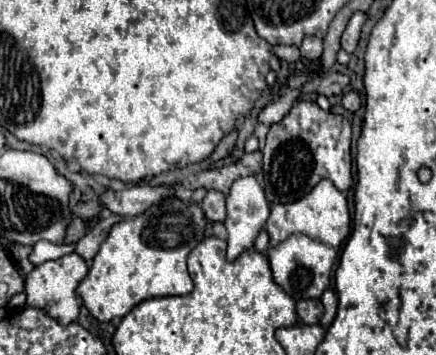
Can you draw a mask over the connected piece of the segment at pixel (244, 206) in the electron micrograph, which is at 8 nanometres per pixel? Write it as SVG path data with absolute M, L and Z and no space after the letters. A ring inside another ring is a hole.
M256 176L234 180L226 196L226 230L228 230L228 260L236 260L240 252L254 246L254 238L264 228L270 208L266 194Z

